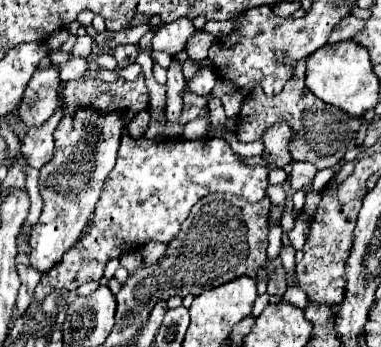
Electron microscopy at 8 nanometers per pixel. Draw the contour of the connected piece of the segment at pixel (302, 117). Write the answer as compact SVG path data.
M307 58L296 64L291 80L284 86L281 96L275 98L275 102L269 102L261 90L253 90L249 96L245 96L241 112L237 116L235 134L239 142L253 142L263 136L263 130L267 130L267 126L273 126L275 122L291 122L291 130L295 130L295 142L291 142L291 158L311 162L317 170L323 170L337 164L347 150L355 148L361 118L349 116L343 110L315 98L305 86L305 62Z

